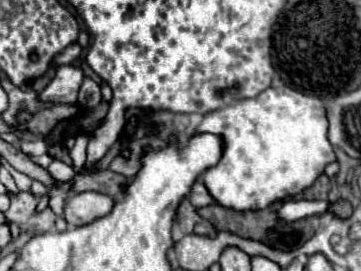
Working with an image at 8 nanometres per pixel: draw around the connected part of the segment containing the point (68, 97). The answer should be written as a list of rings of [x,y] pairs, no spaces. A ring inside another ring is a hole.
[[[63,65],[57,69],[53,81],[37,95],[43,103],[77,103],[77,91],[83,81],[83,71],[73,65]]]

